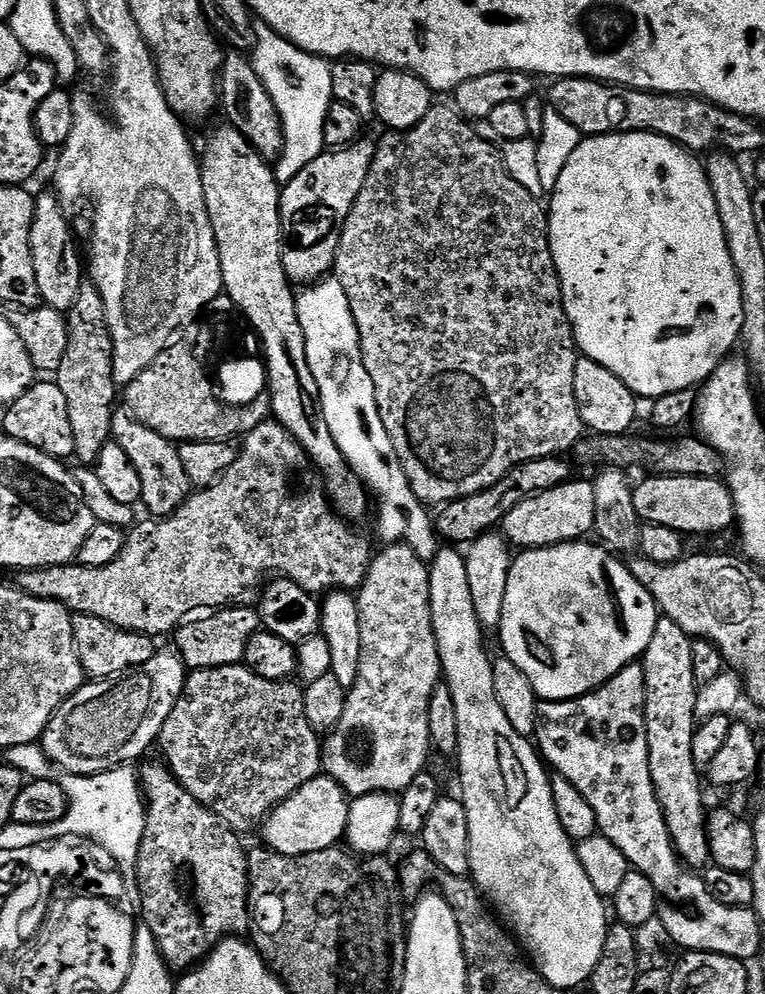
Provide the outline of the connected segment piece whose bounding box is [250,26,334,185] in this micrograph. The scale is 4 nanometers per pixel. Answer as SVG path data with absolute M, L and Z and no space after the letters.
M260 26L255 31L256 42L250 59L253 70L258 74L262 86L266 86L278 110L280 125L284 128L284 150L275 173L277 181L286 185L294 174L311 162L313 153L324 148L322 126L326 122L326 110L334 102L330 86L332 64L322 56L303 52L270 27Z

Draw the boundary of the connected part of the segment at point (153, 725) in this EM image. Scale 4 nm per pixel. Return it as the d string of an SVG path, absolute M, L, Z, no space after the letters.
M157 651L150 662L139 670L133 670L123 676L110 680L98 680L85 683L52 717L42 737L42 747L46 758L61 773L74 776L92 776L112 768L131 765L144 752L144 744L159 741L160 731L170 718L170 710L184 693L186 669L183 660L175 651Z

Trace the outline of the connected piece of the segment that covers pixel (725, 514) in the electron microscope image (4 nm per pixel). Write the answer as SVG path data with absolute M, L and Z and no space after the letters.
M649 475L633 487L634 510L638 510L645 525L657 524L679 532L685 537L708 536L720 532L736 518L736 503L727 483L720 478L690 478L689 476Z

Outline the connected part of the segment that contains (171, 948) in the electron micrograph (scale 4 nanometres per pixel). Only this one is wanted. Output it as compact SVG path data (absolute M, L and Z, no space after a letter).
M161 761L150 762L140 770L140 783L146 801L145 834L137 864L137 887L140 918L161 945L165 964L176 972L184 972L200 963L221 940L247 933L248 858L240 845L239 835L221 824L208 808L202 806L181 786L176 776Z

